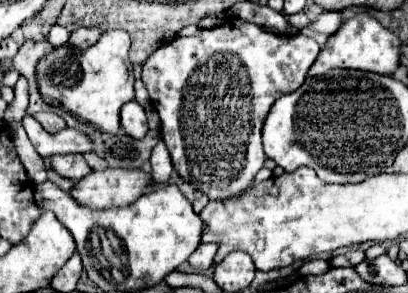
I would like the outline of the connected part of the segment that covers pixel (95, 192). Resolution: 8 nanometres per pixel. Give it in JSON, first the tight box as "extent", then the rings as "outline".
{"extent":[72,168,152,208],"outline":[[[106,168],[102,172],[90,172],[80,182],[74,184],[72,196],[82,206],[90,208],[110,208],[110,206],[128,206],[136,202],[142,194],[152,188],[152,174],[140,168]]]}

